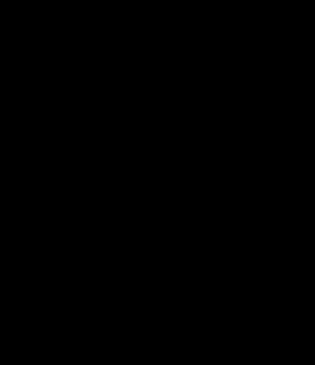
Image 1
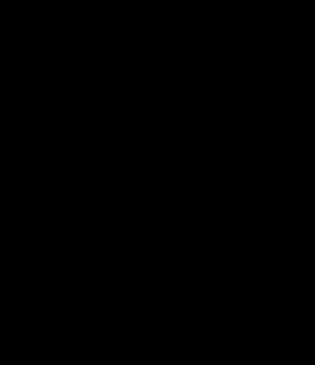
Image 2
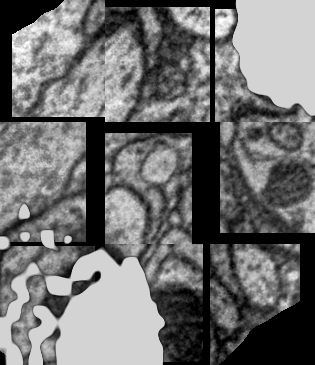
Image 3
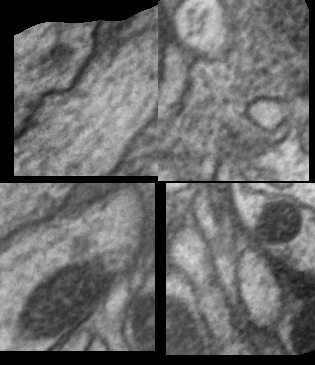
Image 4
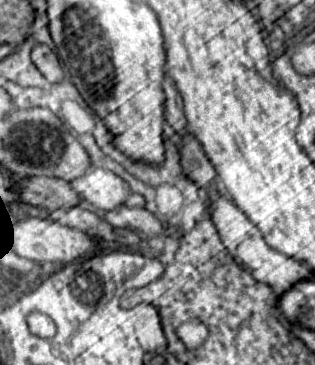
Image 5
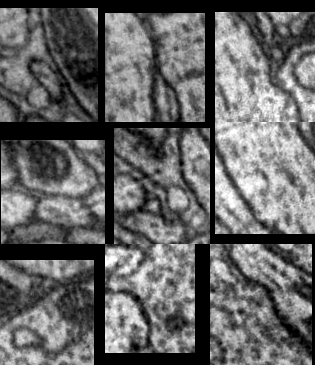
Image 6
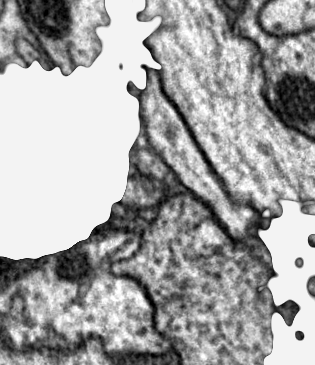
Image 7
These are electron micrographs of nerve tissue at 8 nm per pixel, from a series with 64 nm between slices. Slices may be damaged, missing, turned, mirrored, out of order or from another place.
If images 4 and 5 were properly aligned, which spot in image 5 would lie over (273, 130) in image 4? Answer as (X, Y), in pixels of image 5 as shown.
(177, 331)

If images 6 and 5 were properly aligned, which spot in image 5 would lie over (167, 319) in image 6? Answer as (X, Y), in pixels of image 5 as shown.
(183, 331)

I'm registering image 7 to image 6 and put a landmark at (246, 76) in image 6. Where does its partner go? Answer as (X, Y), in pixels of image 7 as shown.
(209, 28)

